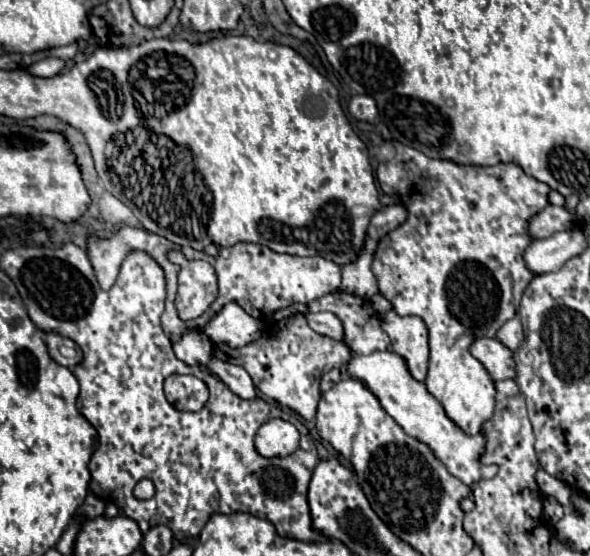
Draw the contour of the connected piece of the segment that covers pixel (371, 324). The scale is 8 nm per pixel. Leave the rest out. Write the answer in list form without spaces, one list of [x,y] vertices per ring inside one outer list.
[[[335,290],[331,294],[325,294],[313,302],[307,304],[309,312],[321,312],[321,310],[327,310],[327,312],[333,312],[345,326],[345,336],[347,336],[347,346],[351,352],[355,354],[371,354],[375,350],[387,350],[389,348],[389,336],[385,336],[385,332],[381,332],[381,322],[379,322],[379,316],[377,312],[371,308],[369,300],[367,298],[361,298],[361,296],[355,296],[355,294],[349,294],[349,292],[343,292],[343,290]]]

